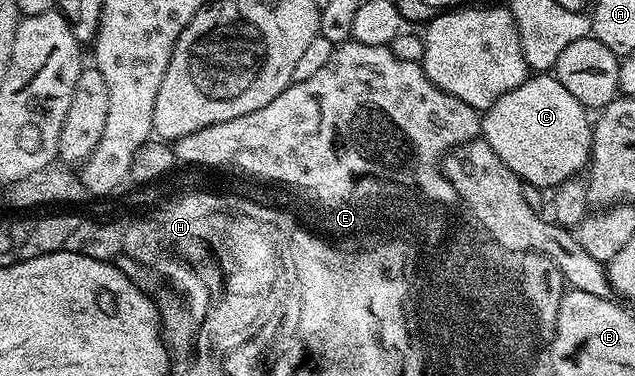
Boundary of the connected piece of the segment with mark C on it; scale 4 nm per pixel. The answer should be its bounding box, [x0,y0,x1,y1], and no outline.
[481,72,594,188]

